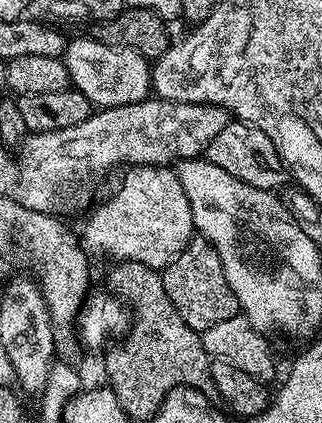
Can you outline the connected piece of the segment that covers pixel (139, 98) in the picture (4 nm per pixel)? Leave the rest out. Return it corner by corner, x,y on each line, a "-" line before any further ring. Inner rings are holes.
92,38
70,39
63,57
69,71
69,83
82,92
98,109
127,106
150,99
153,87
150,61
142,52
119,46
107,46

